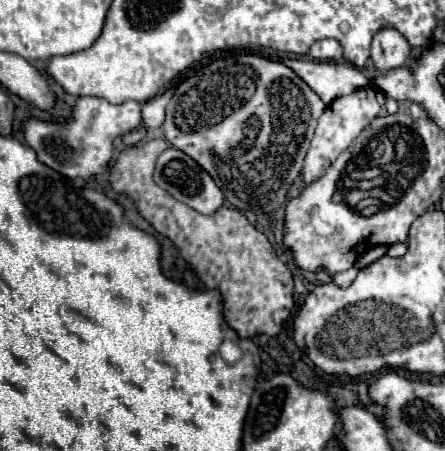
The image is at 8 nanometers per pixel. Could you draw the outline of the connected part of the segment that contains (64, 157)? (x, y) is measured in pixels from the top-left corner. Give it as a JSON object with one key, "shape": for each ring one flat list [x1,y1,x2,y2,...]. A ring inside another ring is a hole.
{"shape":[[83,96,73,108,73,120,69,124,49,124,41,120,27,120,23,124,23,134,27,144,37,152,37,158,57,170,67,178,89,178,105,172,111,152,113,138,123,136,141,126,141,104,135,100,123,102,119,106,109,104,101,98]]}

